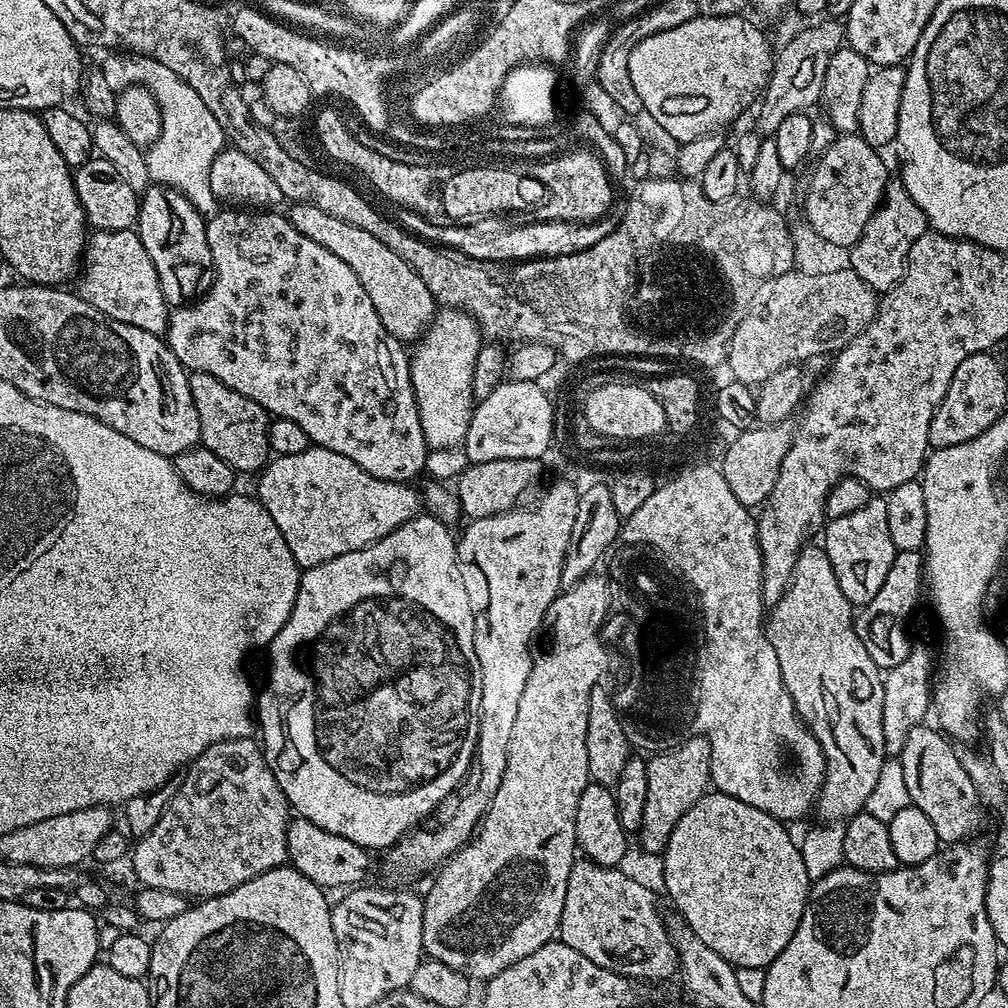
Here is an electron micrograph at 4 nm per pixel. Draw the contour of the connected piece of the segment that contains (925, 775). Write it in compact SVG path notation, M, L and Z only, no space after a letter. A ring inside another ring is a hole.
M922 723L910 730L910 738L906 738L906 746L898 759L911 807L922 810L922 814L934 822L934 830L938 833L941 845L958 844L975 837L972 835L979 830L985 809L974 782L970 782L970 774L966 774L962 766L960 752L951 748L953 745L943 731L928 727L927 723Z

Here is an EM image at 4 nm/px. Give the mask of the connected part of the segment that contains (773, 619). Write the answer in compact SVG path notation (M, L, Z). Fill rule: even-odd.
M806 546L800 551L788 589L767 613L766 631L768 641L774 646L774 654L778 654L782 682L792 695L801 720L818 738L824 751L824 785L820 788L820 799L816 801L815 815L820 815L824 822L847 822L852 816L865 811L870 794L874 794L874 786L878 786L878 774L882 774L886 759L882 736L884 678L866 646L862 646L862 638L858 638L854 627L854 606L846 594L842 594L842 586L838 586L838 578L834 578L830 558L823 547L812 547Z

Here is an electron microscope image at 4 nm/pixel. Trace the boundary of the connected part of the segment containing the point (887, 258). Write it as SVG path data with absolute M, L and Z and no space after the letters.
M899 178L889 179L884 187L884 198L874 210L870 222L866 222L862 238L858 238L858 242L847 253L847 263L877 293L887 293L904 279L910 246L914 246L914 242L918 242L918 238L922 238L927 231L928 219L920 213L904 183Z

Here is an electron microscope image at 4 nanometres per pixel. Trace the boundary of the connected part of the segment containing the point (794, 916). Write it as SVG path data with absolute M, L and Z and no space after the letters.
M712 790L701 800L694 802L694 806L690 806L690 810L686 810L686 814L682 814L678 826L674 826L674 834L670 834L670 842L664 847L662 853L664 888L668 891L673 906L676 907L675 911L688 923L690 930L694 930L694 934L698 934L698 938L702 938L702 942L706 942L706 946L710 946L710 950L714 950L714 954L722 954L722 958L726 958L726 962L730 962L736 968L767 969L768 965L774 962L774 958L778 958L778 954L782 954L782 950L786 950L790 938L794 938L794 930L798 930L798 922L802 922L802 914L810 891L810 881L806 874L806 865L802 863L800 845L795 839L792 841L791 834L784 828L787 827L770 814L766 814L746 802L738 802L738 798L730 798L730 794Z

